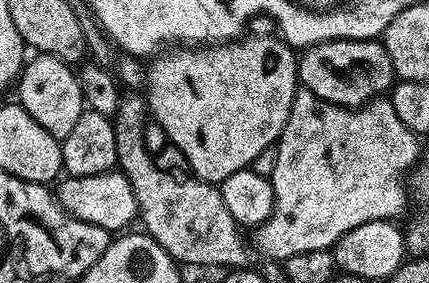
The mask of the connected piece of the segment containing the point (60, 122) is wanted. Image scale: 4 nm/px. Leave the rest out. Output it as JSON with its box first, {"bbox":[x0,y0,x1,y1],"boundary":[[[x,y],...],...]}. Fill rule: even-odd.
{"bbox":[18,53,86,140],"boundary":[[[37,53],[32,57],[25,61],[18,75],[19,105],[23,106],[31,118],[38,120],[38,124],[42,124],[42,128],[46,128],[50,136],[63,140],[66,136],[70,136],[74,124],[78,124],[81,114],[86,109],[86,95],[81,79],[72,71],[75,69],[69,63],[52,54]]]}

